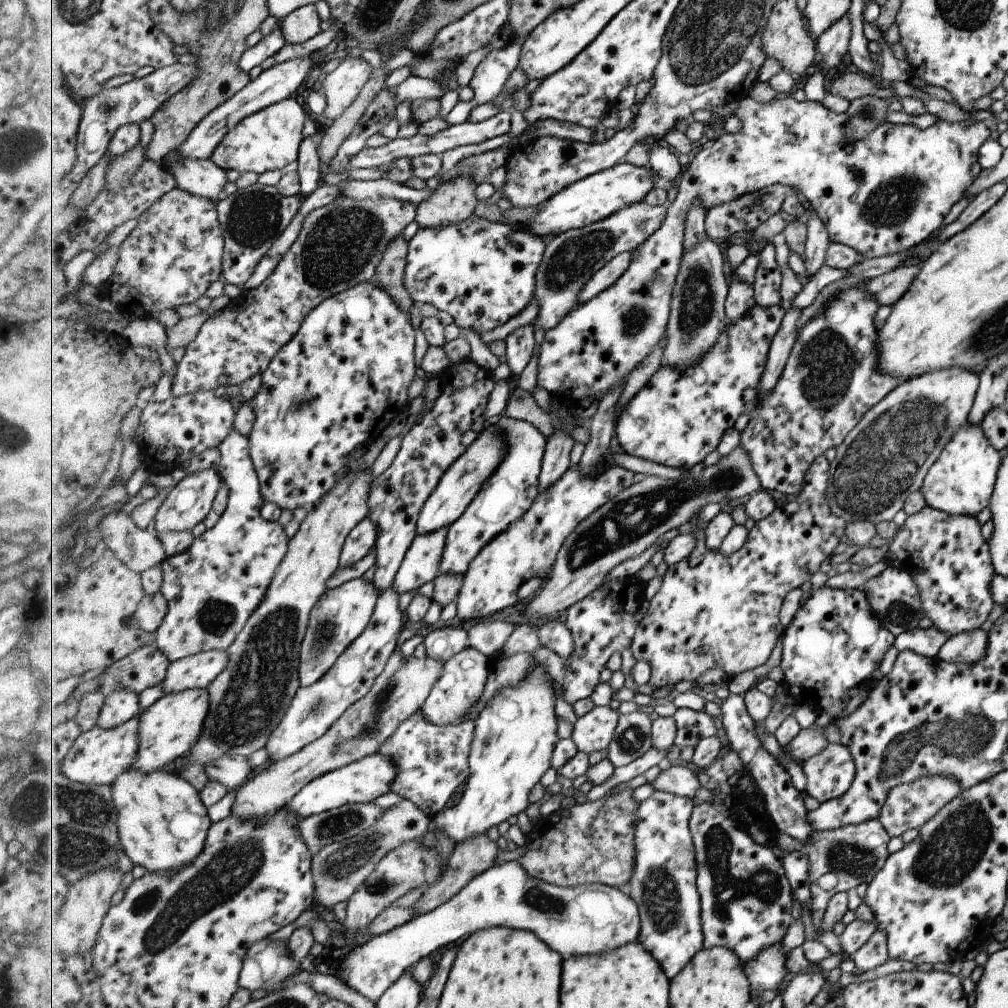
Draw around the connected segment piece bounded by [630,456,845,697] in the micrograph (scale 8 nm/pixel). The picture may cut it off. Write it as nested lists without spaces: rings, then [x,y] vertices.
[[[820,456],[809,467],[801,496],[796,496],[794,502],[777,507],[771,516],[756,522],[743,548],[731,556],[725,556],[721,550],[707,548],[706,529],[691,532],[697,538],[693,555],[668,565],[662,585],[649,601],[649,608],[630,647],[637,661],[651,664],[652,686],[663,688],[681,681],[693,681],[698,690],[709,697],[719,688],[727,688],[728,681],[737,674],[769,662],[773,648],[786,633],[786,627],[779,620],[785,596],[809,582],[809,576],[823,566],[821,562],[829,556],[843,534],[843,518],[835,516],[825,502],[828,478],[828,462],[825,456]]]

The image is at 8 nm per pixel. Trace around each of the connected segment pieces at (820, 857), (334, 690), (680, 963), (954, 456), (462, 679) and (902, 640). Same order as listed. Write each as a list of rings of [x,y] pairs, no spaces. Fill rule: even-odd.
[[[876,819],[866,820],[856,825],[847,825],[828,831],[815,831],[809,834],[809,842],[803,846],[809,854],[809,884],[813,900],[811,900],[810,917],[813,930],[819,934],[821,918],[827,901],[833,894],[854,890],[855,886],[865,883],[869,884],[873,876],[881,870],[881,866],[887,858],[887,844],[890,836],[885,832],[881,823]],[[831,873],[837,879],[837,883],[831,890],[821,890],[817,879],[823,874]]]
[[[395,586],[381,593],[372,622],[360,638],[340,656],[332,670],[327,672],[321,680],[311,686],[299,688],[283,722],[275,728],[275,732],[271,734],[265,746],[271,765],[301,752],[303,748],[325,736],[336,720],[339,720],[353,704],[361,700],[373,688],[373,684],[383,674],[389,659],[399,646],[399,634],[407,618],[405,612],[399,610],[400,595],[395,590]]]
[[[654,791],[649,798],[641,802],[635,820],[635,872],[626,887],[633,900],[640,905],[640,916],[643,918],[642,932],[638,941],[660,961],[671,980],[675,979],[704,948],[702,896],[697,882],[697,852],[690,829],[694,806],[691,798],[665,791]]]
[[[965,423],[945,442],[945,448],[927,470],[918,491],[927,507],[955,516],[975,517],[980,510],[988,507],[999,460],[1000,452],[985,440],[981,427]]]
[[[471,646],[448,660],[445,663],[443,676],[437,680],[427,702],[423,705],[425,718],[435,726],[457,726],[463,720],[467,720],[469,712],[473,712],[473,708],[477,706],[477,702],[485,692],[491,665],[490,657]]]
[[[935,626],[927,629],[917,627],[894,637],[892,646],[898,652],[901,652],[901,650],[911,650],[911,652],[917,652],[921,656],[931,658],[936,656],[939,648],[943,646],[947,639],[947,634],[939,632]]]

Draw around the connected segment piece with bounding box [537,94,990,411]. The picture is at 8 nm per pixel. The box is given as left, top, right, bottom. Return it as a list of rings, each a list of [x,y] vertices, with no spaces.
[[[792,94],[785,98],[773,98],[768,103],[757,102],[751,97],[744,98],[739,101],[735,115],[742,122],[740,132],[718,134],[710,144],[697,147],[690,157],[688,169],[682,174],[678,194],[668,207],[663,227],[633,250],[633,260],[627,272],[611,288],[591,302],[581,304],[555,328],[545,332],[538,356],[537,384],[565,402],[565,411],[579,406],[579,402],[587,396],[603,400],[609,390],[628,380],[631,372],[667,336],[673,289],[684,255],[687,218],[697,198],[707,210],[711,210],[765,187],[787,184],[799,188],[808,199],[810,211],[817,214],[827,229],[829,242],[851,247],[866,259],[899,254],[924,242],[927,236],[937,230],[949,208],[973,184],[982,169],[977,160],[977,150],[989,138],[990,132],[981,121],[973,121],[967,126],[963,122],[943,122],[935,118],[934,124],[923,130],[913,124],[900,125],[885,121],[883,124],[877,122],[876,127],[863,138],[845,144],[845,113],[830,112],[816,102],[799,102]]]

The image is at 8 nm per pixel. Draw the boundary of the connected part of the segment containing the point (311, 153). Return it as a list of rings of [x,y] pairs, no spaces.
[[[311,137],[303,140],[296,169],[301,176],[301,198],[313,194],[321,185],[321,158]]]

